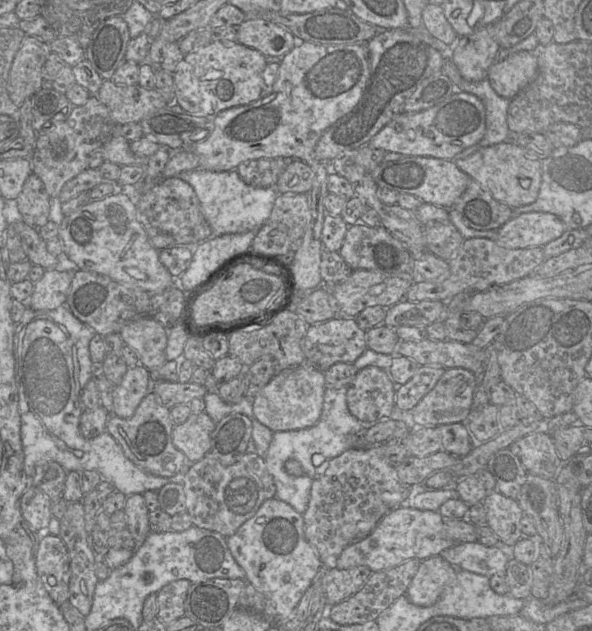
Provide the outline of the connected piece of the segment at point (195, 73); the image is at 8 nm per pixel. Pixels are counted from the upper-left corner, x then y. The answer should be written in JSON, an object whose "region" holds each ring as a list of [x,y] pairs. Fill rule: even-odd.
{"region":[[[213,41],[186,54],[177,66],[173,73],[175,103],[181,106],[186,114],[195,116],[215,116],[223,110],[253,103],[261,97],[263,92],[262,74],[266,66],[266,57],[258,50],[239,42]]]}

